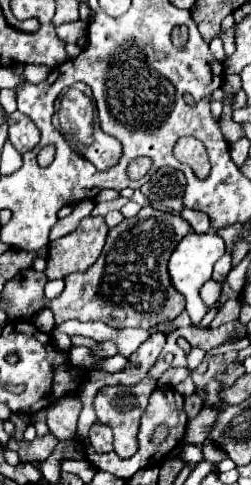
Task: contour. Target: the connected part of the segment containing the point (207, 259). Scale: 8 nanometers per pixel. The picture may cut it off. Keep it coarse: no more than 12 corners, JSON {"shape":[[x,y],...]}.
{"shape":[[189,232],[169,258],[193,324],[209,312],[199,288],[225,254],[219,234]]}

